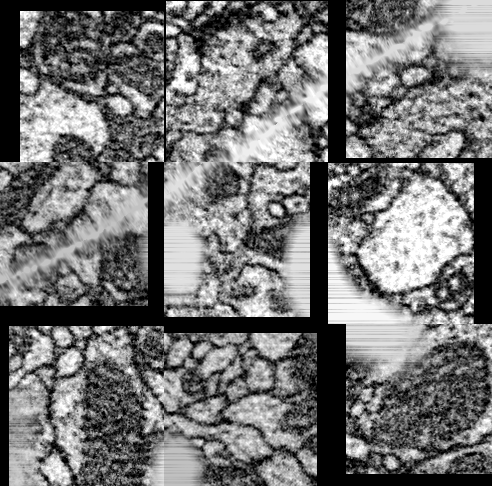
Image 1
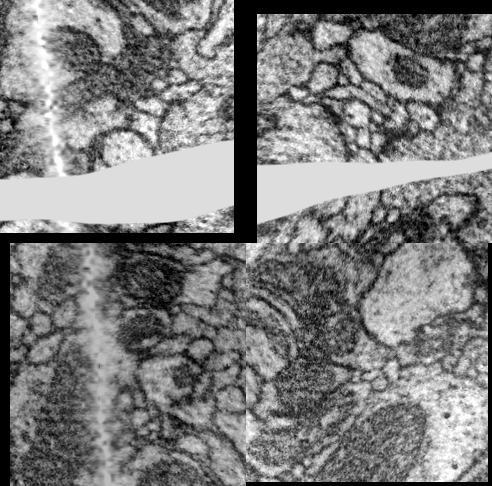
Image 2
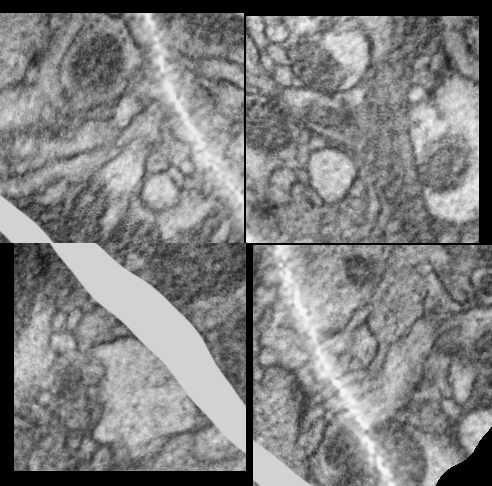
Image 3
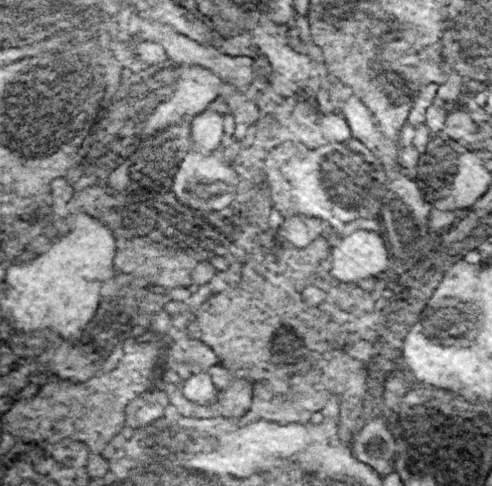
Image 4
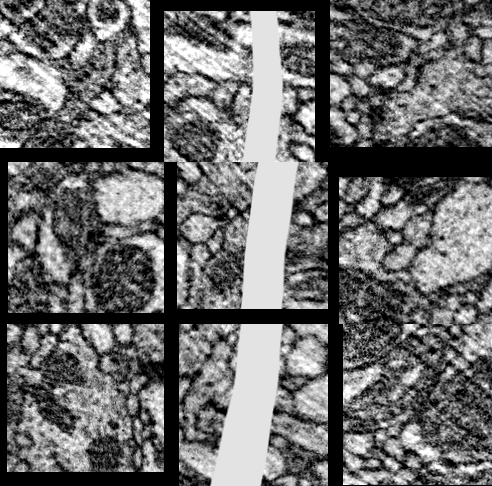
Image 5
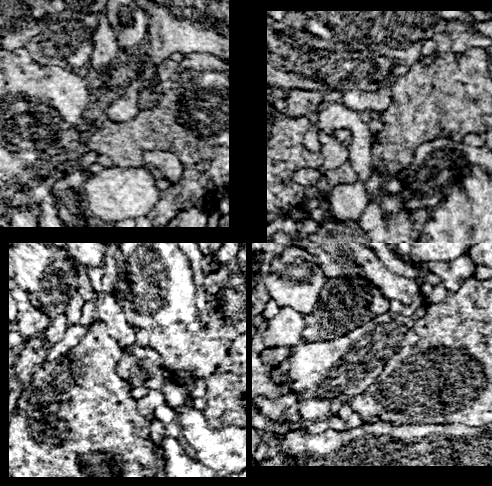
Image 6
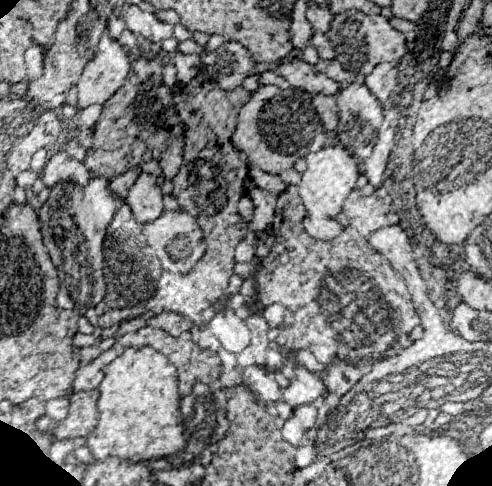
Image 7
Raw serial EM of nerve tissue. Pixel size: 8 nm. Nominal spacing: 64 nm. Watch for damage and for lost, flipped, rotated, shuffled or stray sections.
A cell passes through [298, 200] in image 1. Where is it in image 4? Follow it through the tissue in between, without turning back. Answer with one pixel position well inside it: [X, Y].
[203, 272]

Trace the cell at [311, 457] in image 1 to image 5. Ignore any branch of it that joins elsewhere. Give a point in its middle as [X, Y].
[361, 443]

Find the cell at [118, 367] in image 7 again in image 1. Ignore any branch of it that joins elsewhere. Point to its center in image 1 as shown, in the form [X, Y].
[427, 226]

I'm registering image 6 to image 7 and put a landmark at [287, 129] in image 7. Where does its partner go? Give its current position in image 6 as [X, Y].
[144, 275]

